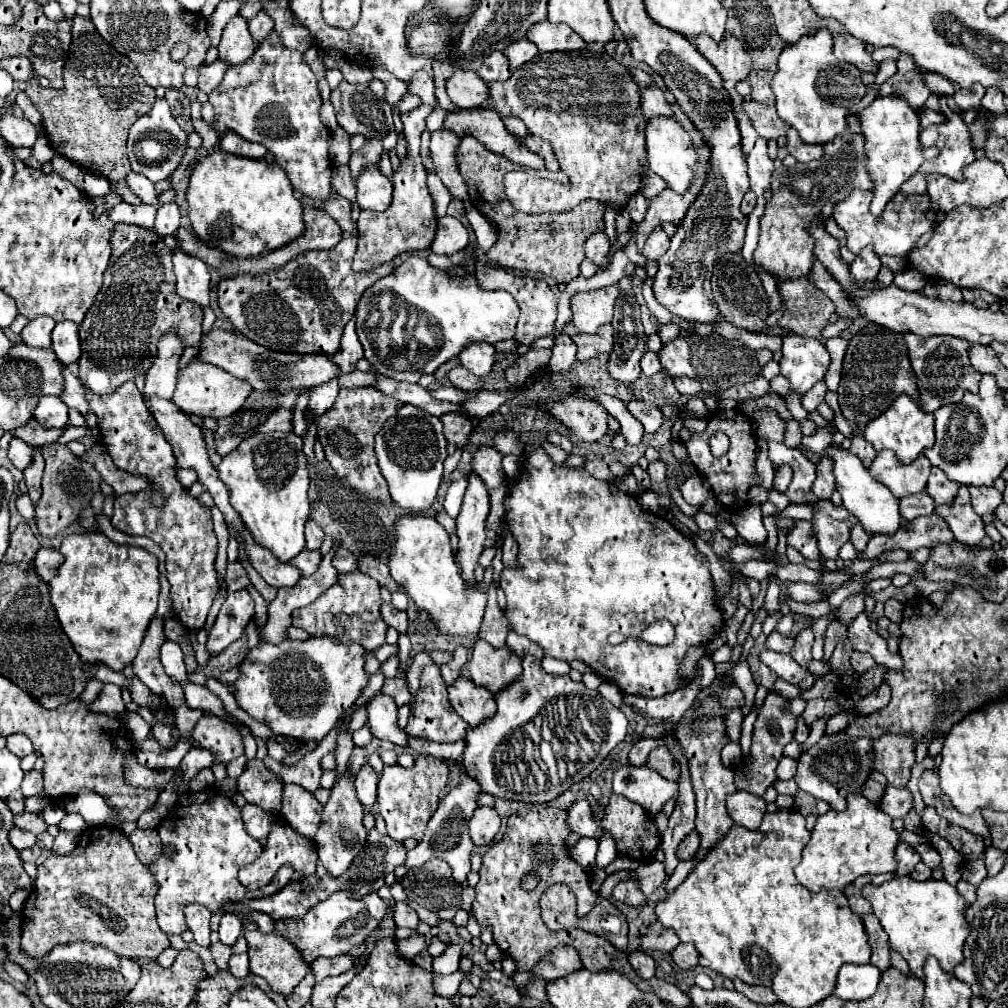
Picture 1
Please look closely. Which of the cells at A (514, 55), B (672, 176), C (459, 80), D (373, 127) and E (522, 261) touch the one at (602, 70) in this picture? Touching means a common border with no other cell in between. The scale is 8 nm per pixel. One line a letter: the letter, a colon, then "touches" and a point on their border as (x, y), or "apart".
A: touches (527, 61)
B: touches (644, 141)
C: touches (486, 94)
D: apart
E: touches (580, 202)

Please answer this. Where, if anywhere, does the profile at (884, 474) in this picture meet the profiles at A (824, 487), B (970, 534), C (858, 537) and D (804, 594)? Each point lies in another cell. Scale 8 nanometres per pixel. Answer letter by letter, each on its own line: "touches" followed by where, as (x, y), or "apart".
A: apart
B: apart
C: apart
D: apart

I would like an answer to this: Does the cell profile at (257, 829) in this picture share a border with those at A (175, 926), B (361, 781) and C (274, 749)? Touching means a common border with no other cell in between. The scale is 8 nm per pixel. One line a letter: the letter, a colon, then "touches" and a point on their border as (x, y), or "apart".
A: touches (245, 828)
B: apart
C: apart

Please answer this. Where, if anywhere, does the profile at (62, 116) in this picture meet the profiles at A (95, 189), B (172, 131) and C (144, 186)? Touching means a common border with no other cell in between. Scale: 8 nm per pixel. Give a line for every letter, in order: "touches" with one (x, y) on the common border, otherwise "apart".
A: touches (101, 176)
B: touches (128, 132)
C: touches (131, 187)

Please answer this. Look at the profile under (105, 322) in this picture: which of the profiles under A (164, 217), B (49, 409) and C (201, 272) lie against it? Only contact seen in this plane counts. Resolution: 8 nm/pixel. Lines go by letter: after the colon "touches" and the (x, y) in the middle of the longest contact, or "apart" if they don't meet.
A: touches (156, 233)
B: apart
C: touches (174, 285)

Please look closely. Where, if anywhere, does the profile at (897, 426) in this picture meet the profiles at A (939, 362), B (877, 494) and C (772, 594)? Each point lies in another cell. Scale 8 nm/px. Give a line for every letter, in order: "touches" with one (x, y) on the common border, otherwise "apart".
A: touches (923, 409)
B: apart
C: apart

